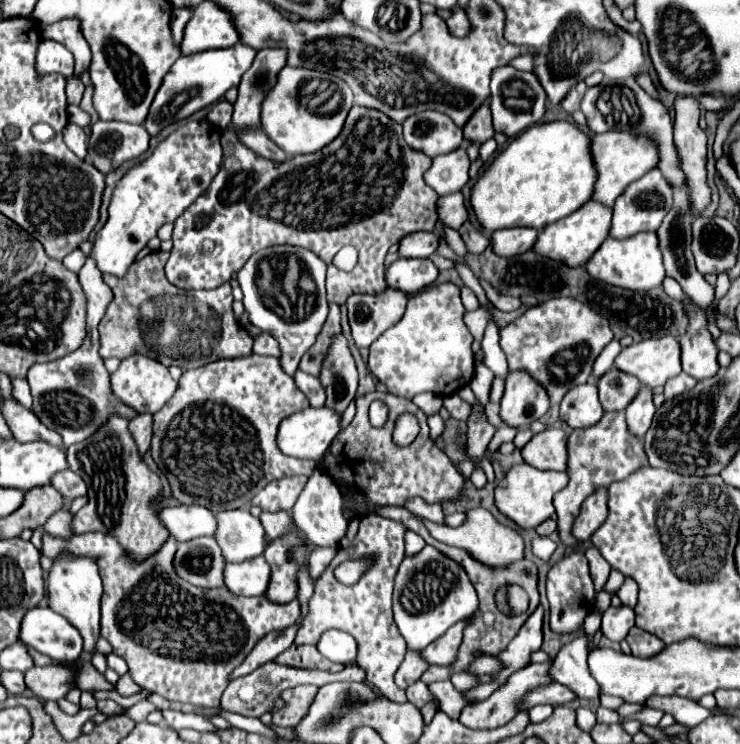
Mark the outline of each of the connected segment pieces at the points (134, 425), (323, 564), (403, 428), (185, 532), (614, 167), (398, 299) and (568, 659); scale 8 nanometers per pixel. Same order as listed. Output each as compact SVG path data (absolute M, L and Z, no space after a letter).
M140 413L130 421L130 431L136 437L136 445L140 447L140 453L146 453L150 449L152 439L152 415Z
M316 547L310 555L310 565L308 565L310 579L318 579L328 567L328 563L334 559L334 555L336 555L336 549L332 547Z
M403 413L396 421L394 429L394 443L400 447L410 445L419 433L419 425L416 417L410 413Z
M174 505L162 511L162 523L178 541L216 533L216 515L202 505Z
M608 131L600 135L592 135L592 145L590 145L594 163L598 167L598 181L594 189L594 201L604 203L606 207L612 207L614 201L624 193L624 189L652 171L658 163L658 145L654 137L650 135L634 135L634 133L624 133L624 131Z
M392 287L378 295L352 295L346 305L356 345L370 347L386 329L396 325L406 311L406 301L408 293Z
M583 633L560 649L550 669L552 679L572 689L580 699L600 697L600 689L588 671L587 657L588 637Z

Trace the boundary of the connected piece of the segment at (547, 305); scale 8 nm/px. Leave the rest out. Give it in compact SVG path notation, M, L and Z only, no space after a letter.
M572 297L538 303L500 331L500 345L508 357L508 373L526 371L546 389L550 405L558 405L572 387L588 381L596 357L610 341L608 321Z

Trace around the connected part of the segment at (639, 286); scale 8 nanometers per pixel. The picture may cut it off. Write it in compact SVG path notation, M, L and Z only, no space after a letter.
M654 231L640 233L640 235L634 235L632 239L622 239L622 241L608 237L600 245L600 251L596 251L596 255L592 255L592 259L586 263L586 269L594 279L600 279L608 285L624 287L630 291L648 291L648 289L660 287L666 277L666 271L662 265L662 253L658 247L658 237Z

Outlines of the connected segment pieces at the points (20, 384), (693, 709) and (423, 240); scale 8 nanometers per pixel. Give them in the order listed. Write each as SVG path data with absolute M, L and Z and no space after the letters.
M11 378L13 386L13 396L20 402L24 407L32 411L32 396L30 387L26 378Z
M656 697L656 699L648 699L646 705L670 713L676 719L676 723L688 727L696 727L696 723L702 723L704 719L710 717L710 711L700 707L696 701L680 699L680 697Z
M416 231L406 235L400 241L400 257L408 257L408 259L416 259L416 257L430 257L424 251L436 251L438 249L438 235L434 231Z

